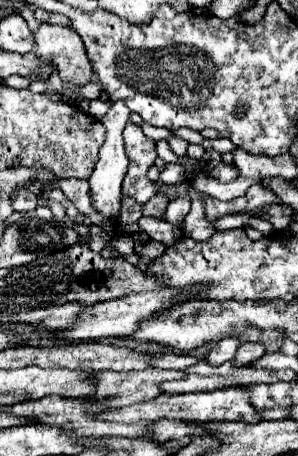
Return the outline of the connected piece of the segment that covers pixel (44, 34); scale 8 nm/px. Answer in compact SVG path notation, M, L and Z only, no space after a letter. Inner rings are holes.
M42 24L34 32L36 54L42 62L54 62L66 84L88 84L92 80L92 64L80 36L70 26Z

